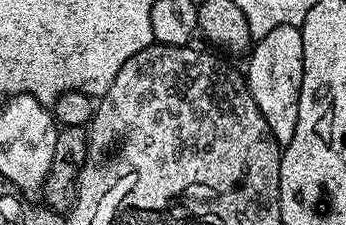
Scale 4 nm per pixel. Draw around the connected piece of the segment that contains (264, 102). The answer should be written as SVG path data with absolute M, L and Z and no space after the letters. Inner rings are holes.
M296 26L276 27L275 30L269 31L268 35L256 41L249 57L250 66L244 69L246 85L250 89L260 115L264 115L272 135L278 140L279 146L285 147L288 143L292 143L292 135L296 131L298 122L300 87L304 71L302 62L304 43L301 28Z

